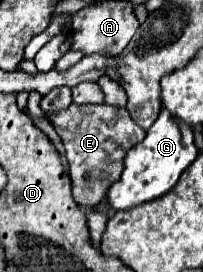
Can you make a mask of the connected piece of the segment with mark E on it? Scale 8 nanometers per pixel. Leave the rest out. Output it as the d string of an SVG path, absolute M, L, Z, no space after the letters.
M71 104L59 112L47 112L45 118L53 124L63 140L65 156L73 180L73 198L79 206L95 208L113 182L121 178L125 154L145 138L145 130L137 126L125 108L115 106L79 106Z

